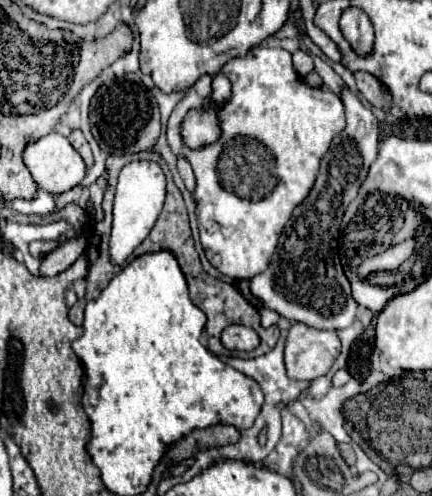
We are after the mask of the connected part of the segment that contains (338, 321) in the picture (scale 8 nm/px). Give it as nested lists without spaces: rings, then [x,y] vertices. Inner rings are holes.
[[[347,86],[341,88],[339,96],[345,106],[347,126],[333,138],[329,152],[321,160],[321,168],[309,196],[295,208],[293,216],[285,224],[269,268],[249,280],[251,294],[263,308],[323,330],[341,330],[355,320],[357,302],[351,298],[335,242],[339,238],[341,216],[357,196],[369,166],[377,158],[375,140],[379,136],[379,120],[371,108],[367,108]]]

